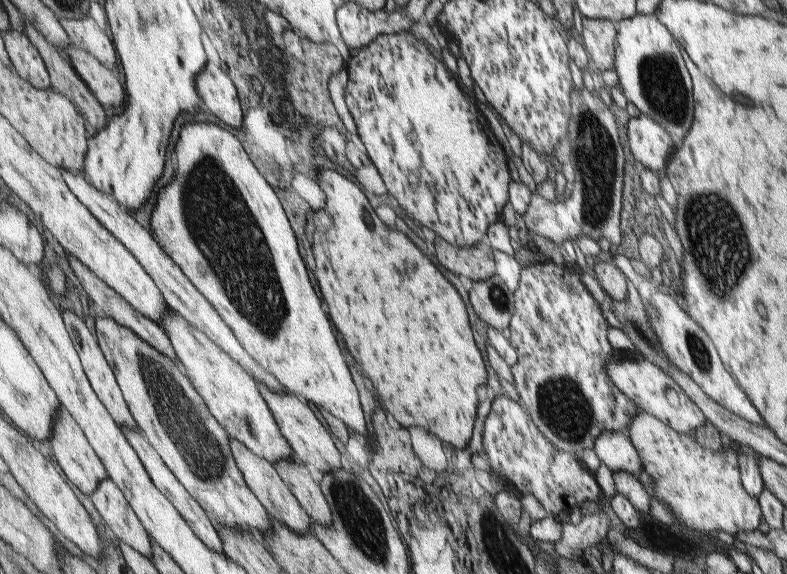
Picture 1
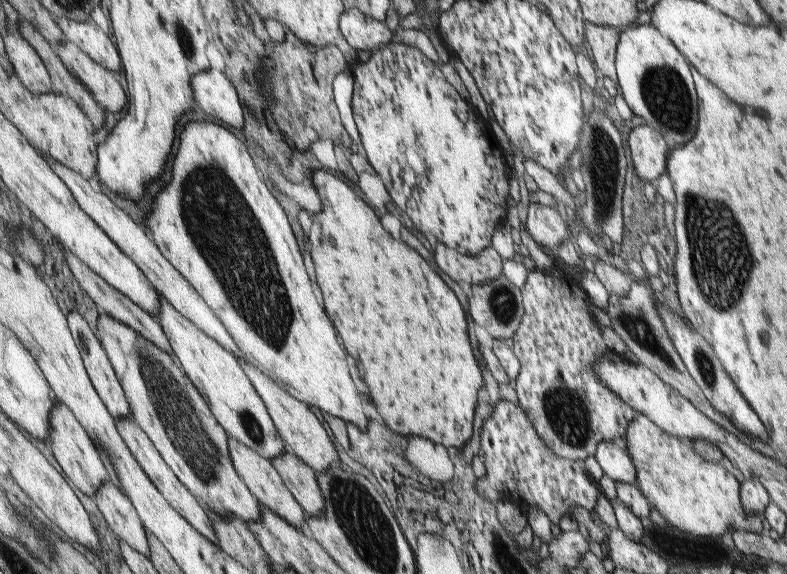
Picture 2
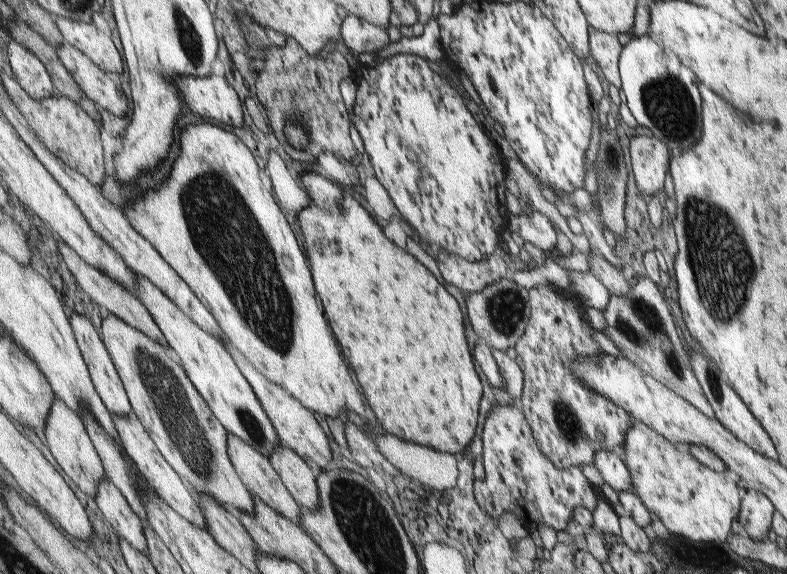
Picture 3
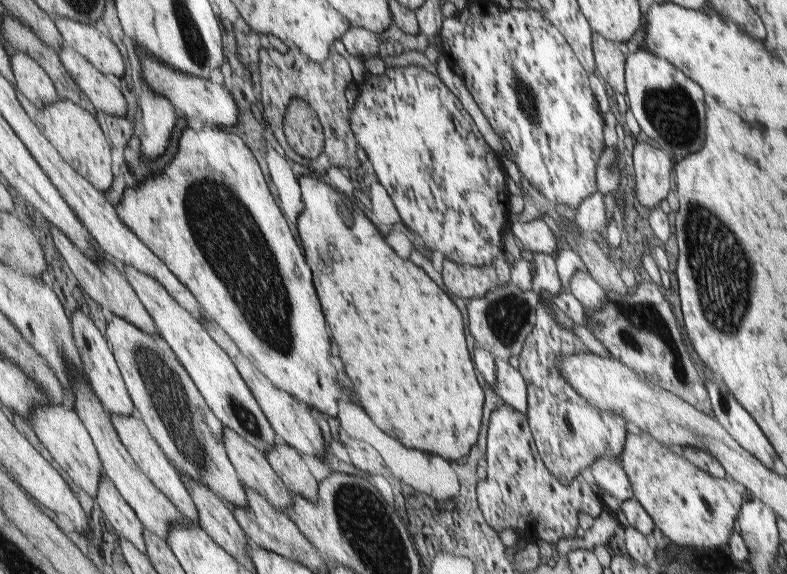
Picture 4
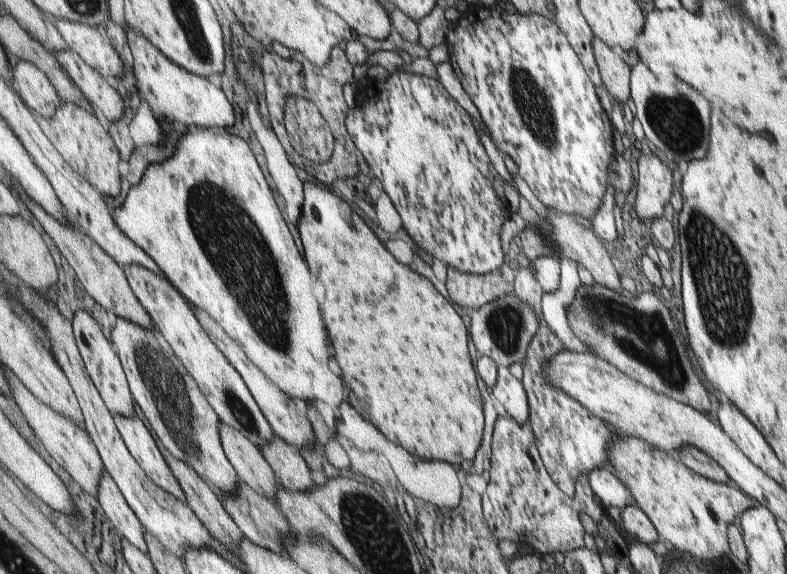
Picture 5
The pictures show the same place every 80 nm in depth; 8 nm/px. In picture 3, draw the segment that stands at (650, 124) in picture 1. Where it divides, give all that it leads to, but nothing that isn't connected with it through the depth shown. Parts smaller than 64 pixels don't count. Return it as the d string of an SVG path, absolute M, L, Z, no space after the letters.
M653 135L634 136L629 139L628 147L636 187L645 199L657 197L664 188L670 163L668 147Z

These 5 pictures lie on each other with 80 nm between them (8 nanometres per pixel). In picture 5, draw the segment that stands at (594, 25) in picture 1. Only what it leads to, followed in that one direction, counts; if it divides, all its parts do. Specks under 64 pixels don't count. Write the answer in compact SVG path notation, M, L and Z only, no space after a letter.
M599 38L594 39L593 53L601 72L602 84L610 99L614 99L619 104L629 100L630 68L627 67L625 59L619 57L618 50L611 50Z

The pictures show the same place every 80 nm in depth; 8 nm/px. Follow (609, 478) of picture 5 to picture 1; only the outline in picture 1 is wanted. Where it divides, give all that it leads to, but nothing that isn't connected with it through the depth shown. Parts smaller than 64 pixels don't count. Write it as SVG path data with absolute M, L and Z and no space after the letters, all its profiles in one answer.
M603 431L595 440L592 450L612 474L621 471L639 477L642 470L641 461L628 439L627 432Z

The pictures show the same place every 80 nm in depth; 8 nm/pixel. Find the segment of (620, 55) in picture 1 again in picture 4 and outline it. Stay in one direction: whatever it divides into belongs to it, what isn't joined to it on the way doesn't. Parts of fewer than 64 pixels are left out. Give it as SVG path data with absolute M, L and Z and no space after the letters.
M638 48L635 54L624 59L625 96L629 100L629 110L632 112L639 128L641 138L653 143L657 148L664 148L673 163L678 163L685 155L696 153L703 146L703 94L701 88L690 78L684 76L665 59Z

